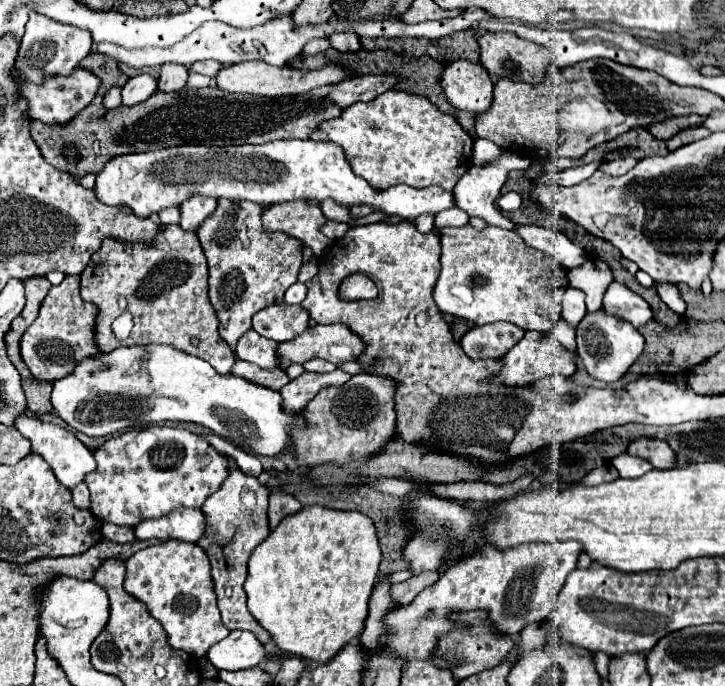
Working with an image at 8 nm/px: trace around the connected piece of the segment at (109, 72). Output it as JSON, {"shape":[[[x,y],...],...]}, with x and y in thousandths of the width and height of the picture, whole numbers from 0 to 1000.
{"shape":[[[126,76],[114,93],[109,93],[112,99],[117,102],[126,102],[131,105],[137,114],[139,114],[139,128],[137,128],[137,137],[145,137],[150,128],[156,125],[172,125],[175,122],[175,111],[164,102],[161,90],[145,79],[134,79],[134,76]]]}

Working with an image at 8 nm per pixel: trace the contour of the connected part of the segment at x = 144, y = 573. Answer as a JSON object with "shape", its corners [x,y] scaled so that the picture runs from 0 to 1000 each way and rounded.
{"shape":[[[233,787],[208,799],[197,799],[172,816],[172,863],[203,883],[203,892],[222,907],[233,927],[233,942],[272,959],[308,933],[316,918],[308,913],[297,878],[291,822],[272,793]]]}

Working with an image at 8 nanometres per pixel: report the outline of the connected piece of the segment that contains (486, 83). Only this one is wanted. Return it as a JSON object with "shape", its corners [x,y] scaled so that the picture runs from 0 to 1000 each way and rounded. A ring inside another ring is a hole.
{"shape":[[[628,87],[614,99],[608,120],[617,146],[633,157],[661,166],[674,157],[680,146],[680,117],[666,93],[647,87]]]}

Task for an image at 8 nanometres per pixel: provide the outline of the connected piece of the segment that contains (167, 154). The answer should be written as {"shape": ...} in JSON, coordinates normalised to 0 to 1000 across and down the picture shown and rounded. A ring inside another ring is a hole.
{"shape":[[[379,204],[360,213],[244,213],[244,216],[222,216],[203,222],[181,222],[170,227],[159,227],[145,236],[142,248],[134,254],[131,283],[139,294],[150,300],[178,300],[189,315],[206,318],[230,300],[247,300],[263,283],[280,283],[294,289],[319,289],[319,292],[346,292],[354,297],[388,297],[399,292],[421,292],[429,289],[443,294],[448,289],[459,289],[462,294],[484,303],[490,297],[509,297],[517,308],[531,309],[537,315],[548,315],[556,321],[570,321],[581,312],[606,312],[614,303],[628,300],[625,280],[611,277],[608,271],[589,274],[564,274],[564,271],[539,271],[534,277],[519,277],[506,268],[506,262],[487,254],[473,216],[462,207],[434,207],[434,204]]]}

